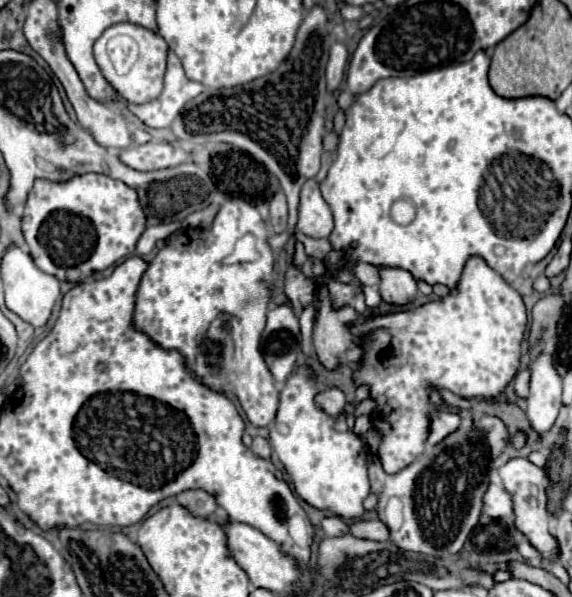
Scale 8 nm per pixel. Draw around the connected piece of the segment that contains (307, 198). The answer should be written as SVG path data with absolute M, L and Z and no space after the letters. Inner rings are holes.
M307 180L303 184L297 230L311 238L329 238L329 234L333 232L331 208L323 200L315 180Z

